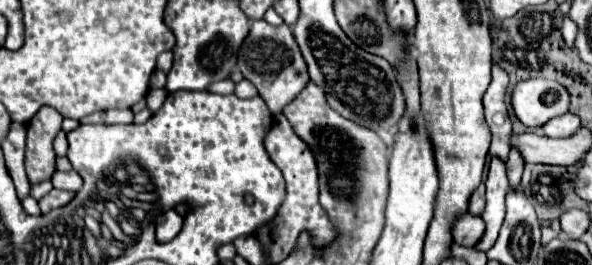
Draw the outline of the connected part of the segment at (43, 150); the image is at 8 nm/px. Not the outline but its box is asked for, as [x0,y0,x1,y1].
[26,108,62,184]

